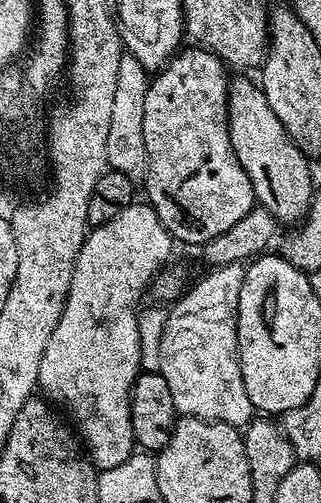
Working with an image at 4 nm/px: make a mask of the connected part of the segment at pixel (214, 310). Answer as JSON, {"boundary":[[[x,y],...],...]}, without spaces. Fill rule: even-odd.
{"boundary":[[[235,262],[207,272],[205,278],[197,282],[195,279],[168,310],[158,373],[170,388],[177,415],[243,428],[254,417],[254,407],[242,380],[240,356],[236,353],[238,296],[242,292],[245,267]]]}

